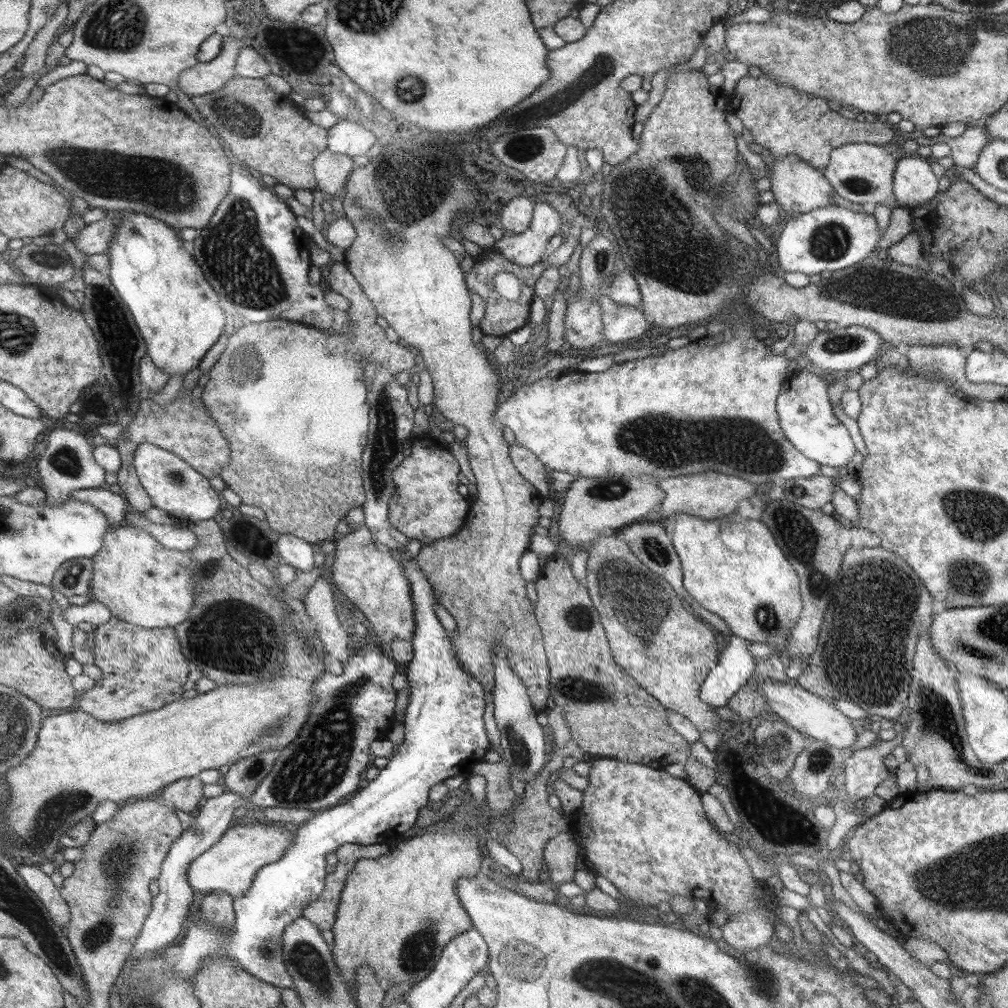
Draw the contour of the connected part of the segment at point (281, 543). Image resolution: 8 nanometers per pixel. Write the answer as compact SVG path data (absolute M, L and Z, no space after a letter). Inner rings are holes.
M280 534L276 540L279 561L293 569L309 572L313 569L314 548L292 534Z

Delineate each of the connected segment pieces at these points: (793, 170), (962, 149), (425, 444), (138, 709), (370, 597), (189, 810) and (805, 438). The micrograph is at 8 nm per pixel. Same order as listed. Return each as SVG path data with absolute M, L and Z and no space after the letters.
M793 154L783 156L783 158L773 158L771 164L767 165L765 175L770 182L770 191L774 201L781 208L781 213L794 215L827 205L835 205L828 197L832 191L828 179L816 167L809 166L809 163L793 156Z
M967 125L955 138L947 138L945 144L951 149L949 156L956 166L973 169L980 151L988 143L985 129Z
M427 435L411 440L410 453L396 466L392 473L393 498L389 501L388 519L396 530L409 539L419 540L422 546L451 536L463 516L467 516L467 502L457 494L457 462L447 448L439 448L435 440Z
M113 616L108 624L96 630L94 642L92 654L95 656L95 665L103 672L103 677L89 693L79 694L79 709L103 722L119 722L159 709L181 698L181 693L187 687L185 678L189 668L187 668L187 660L179 652L179 644L171 628L145 629Z
M365 526L351 528L348 534L336 535L332 541L335 549L329 570L335 588L365 616L371 631L383 644L390 644L396 639L410 641L416 629L416 616L412 607L411 586L404 569L393 560L388 550L373 541Z
M198 777L183 778L165 786L158 798L162 803L193 816L197 801L202 797L202 785Z
M804 368L789 375L776 396L776 413L784 437L795 450L821 466L844 470L843 464L853 456L853 444L845 426L835 420L827 400L827 386L815 376L815 371Z

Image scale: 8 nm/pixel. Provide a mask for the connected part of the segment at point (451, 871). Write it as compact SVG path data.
M470 829L464 831L463 834L465 835L455 836L443 833L425 834L420 837L416 836L397 843L387 854L375 860L364 858L354 864L354 869L348 873L348 878L346 878L345 888L341 891L340 908L336 910L336 920L332 924L333 948L330 950L333 963L335 963L335 967L337 968L337 975L339 975L339 979L349 989L355 988L355 973L357 973L357 968L363 967L363 965L371 968L371 973L377 979L377 983L384 985L385 988L400 982L408 982L415 985L417 982L421 982L421 980L429 977L429 974L432 973L433 967L441 954L441 950L443 950L443 946L451 938L457 936L457 934L461 934L472 928L471 919L468 917L468 914L465 914L464 907L457 900L454 884L458 878L478 876L477 872L479 861L481 860L481 853L477 850L479 846L477 845L478 839L475 837L475 834Z

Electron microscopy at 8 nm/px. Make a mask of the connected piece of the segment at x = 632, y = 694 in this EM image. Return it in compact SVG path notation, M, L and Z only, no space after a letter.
M555 554L547 558L547 563L543 565L543 569L539 572L537 580L535 580L536 599L534 600L532 611L537 614L537 624L540 624L541 635L544 636L545 654L548 654L548 681L549 681L549 698L553 702L553 707L557 707L563 715L565 722L570 730L570 739L575 742L577 748L581 748L583 752L588 753L594 758L605 757L610 759L619 759L619 762L629 762L629 764L642 764L643 766L652 767L654 770L664 769L670 764L680 764L684 766L684 771L687 773L686 781L691 786L696 787L701 794L707 792L707 789L714 783L714 772L705 768L703 763L697 762L698 760L690 753L690 744L681 737L678 733L667 725L665 708L660 705L660 702L653 698L648 691L641 687L639 683L631 677L631 675L624 672L624 670L617 666L615 659L612 657L612 650L608 647L608 640L606 639L605 632L599 623L599 616L597 611L593 608L592 602L589 600L587 587L584 587L579 582L575 575L572 574L571 564L569 560Z

